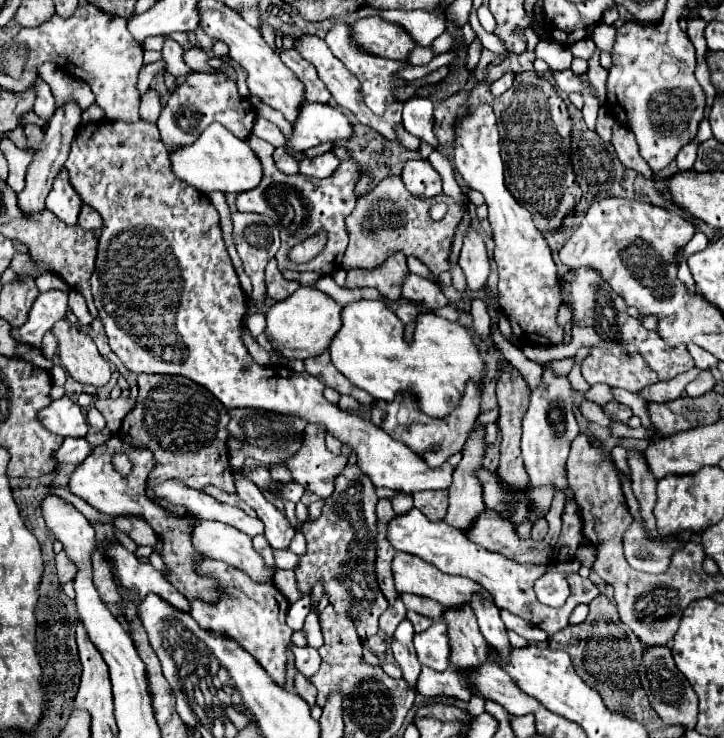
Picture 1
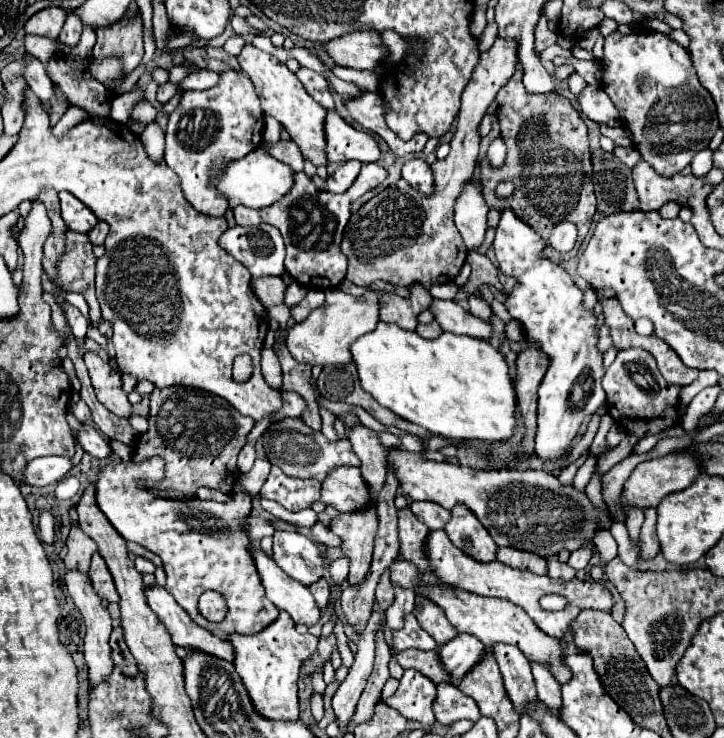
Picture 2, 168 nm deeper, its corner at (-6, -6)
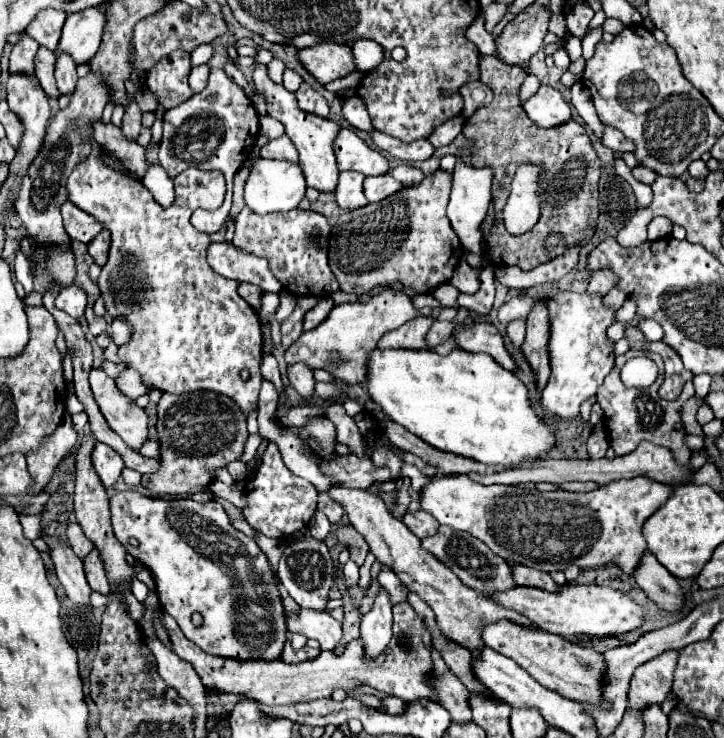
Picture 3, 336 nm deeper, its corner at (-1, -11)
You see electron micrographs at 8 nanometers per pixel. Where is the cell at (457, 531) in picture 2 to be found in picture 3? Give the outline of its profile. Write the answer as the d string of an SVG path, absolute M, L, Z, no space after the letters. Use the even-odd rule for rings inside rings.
M441 526L435 536L421 540L421 544L425 550L433 552L433 556L437 556L447 568L451 568L461 578L463 584L467 584L469 588L475 588L477 592L495 592L495 590L505 590L515 586L509 564L499 556L493 556L487 544L473 538L469 532L459 532L459 530Z

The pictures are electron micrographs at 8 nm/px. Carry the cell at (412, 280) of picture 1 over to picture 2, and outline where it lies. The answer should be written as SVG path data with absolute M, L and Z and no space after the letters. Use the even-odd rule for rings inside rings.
M434 299L430 309L436 315L436 321L440 323L444 331L450 331L454 335L468 335L468 337L476 337L484 341L492 337L492 323L470 315L456 301Z

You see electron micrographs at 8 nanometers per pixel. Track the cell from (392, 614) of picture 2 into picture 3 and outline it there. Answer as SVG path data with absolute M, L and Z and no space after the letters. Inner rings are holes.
M383 566L383 570L379 572L377 580L379 580L379 584L387 590L391 604L401 604L401 602L407 600L407 594L409 594L407 588L397 580L397 576L393 576L393 572L389 572L389 568Z

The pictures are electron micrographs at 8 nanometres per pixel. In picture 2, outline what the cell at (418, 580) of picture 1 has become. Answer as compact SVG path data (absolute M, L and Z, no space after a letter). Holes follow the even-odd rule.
M394 561L390 567L390 575L392 575L392 583L400 587L410 587L416 589L418 593L426 595L428 599L432 599L436 605L440 605L448 617L448 621L460 631L460 633L470 633L474 637L478 637L486 647L492 647L494 643L510 643L514 647L518 647L528 661L534 663L546 663L550 667L550 673L558 679L558 683L568 683L570 681L570 667L566 667L566 663L562 663L564 659L564 647L560 639L554 639L550 635L546 635L544 631L538 631L538 627L534 625L534 621L526 615L526 611L522 611L522 607L516 607L510 601L504 599L492 599L492 597L482 597L482 595L474 595L470 591L462 591L462 589L450 589L450 587L432 587L426 591L418 589L414 583L418 583L418 571L414 571L416 567L408 561Z

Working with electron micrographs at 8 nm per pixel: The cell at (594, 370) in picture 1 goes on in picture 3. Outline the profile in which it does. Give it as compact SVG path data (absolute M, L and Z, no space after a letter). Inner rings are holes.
M629 350L623 356L617 356L613 370L607 374L605 382L597 390L597 402L601 404L601 408L605 412L605 424L607 424L607 430L609 430L609 444L615 450L617 456L623 456L623 454L631 452L641 440L647 440L647 442L671 448L671 452L677 456L677 460L681 460L681 464L685 464L689 460L691 452L683 444L685 430L683 430L683 424L681 424L681 418L679 418L679 410L681 410L683 402L693 396L693 384L687 382L683 386L683 392L681 392L681 396L677 400L663 400L663 398L659 398L657 396L657 386L651 386L651 388L645 388L645 390L625 388L621 378L619 378L619 372L621 372L623 364L629 358L643 356L643 354L649 356L651 360L655 360L655 354L645 352L645 350ZM649 400L653 400L655 408L649 408Z

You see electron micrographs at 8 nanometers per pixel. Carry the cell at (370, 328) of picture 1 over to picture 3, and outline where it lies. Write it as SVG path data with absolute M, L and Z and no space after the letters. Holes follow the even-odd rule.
M375 348L367 354L367 392L393 422L405 426L411 434L439 450L469 456L485 464L519 466L525 458L545 458L555 444L553 426L543 424L529 408L529 394L523 382L485 354L465 352L461 348L451 350L447 356L441 356L435 350Z

